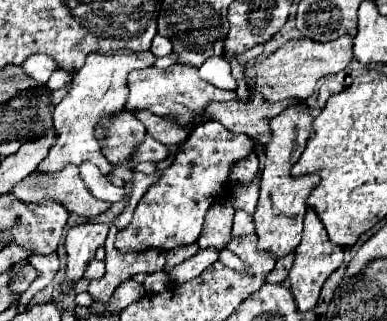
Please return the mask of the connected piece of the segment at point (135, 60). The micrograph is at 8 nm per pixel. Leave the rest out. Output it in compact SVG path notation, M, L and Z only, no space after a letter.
M135 52L131 56L127 54L89 54L87 62L81 70L73 74L73 84L69 94L55 106L53 110L53 122L59 132L57 144L49 150L49 156L39 164L35 174L47 174L55 170L63 170L67 164L83 164L93 162L103 174L111 174L113 166L103 156L103 146L99 144L95 136L95 126L113 114L119 114L125 110L127 104L127 76L133 70L149 68L155 62L153 52Z

